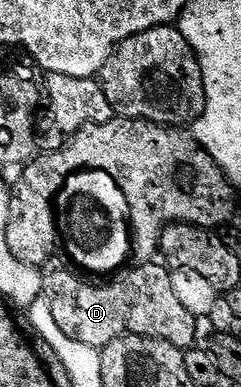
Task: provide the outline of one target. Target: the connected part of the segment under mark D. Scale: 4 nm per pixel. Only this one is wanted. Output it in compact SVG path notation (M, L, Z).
M141 266L136 276L124 279L113 287L91 287L86 280L75 275L75 270L58 272L50 281L50 310L54 313L54 321L62 325L62 333L97 349L103 349L112 340L129 333L164 339L181 349L195 348L198 343L197 316L192 315L182 301L178 301L169 268L156 266Z

